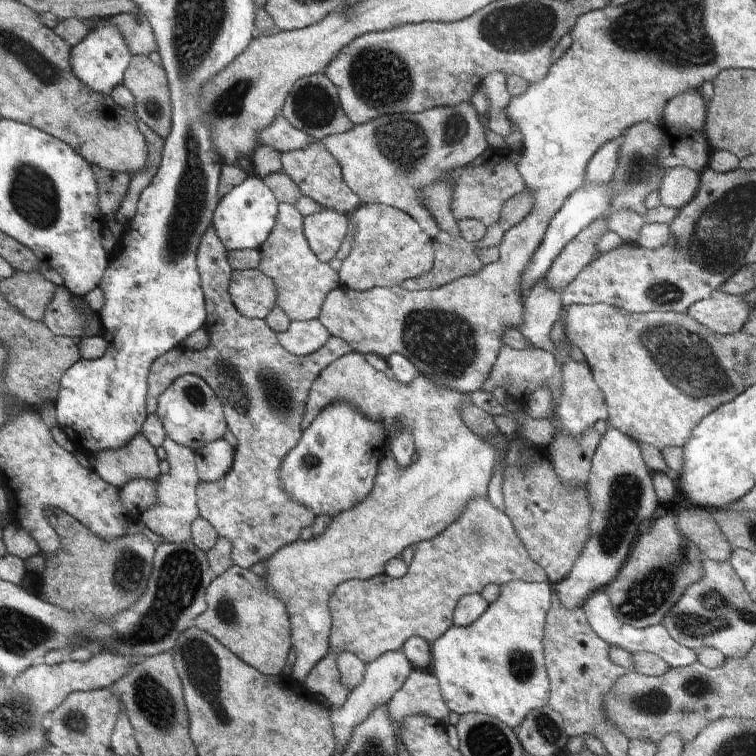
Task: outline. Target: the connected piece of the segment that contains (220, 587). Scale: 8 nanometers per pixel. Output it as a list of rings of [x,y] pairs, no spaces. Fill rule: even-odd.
[[[233,565],[214,578],[206,590],[205,602],[206,610],[194,620],[197,628],[212,634],[222,646],[261,674],[283,676],[292,647],[291,625],[282,598],[266,590],[264,578]]]

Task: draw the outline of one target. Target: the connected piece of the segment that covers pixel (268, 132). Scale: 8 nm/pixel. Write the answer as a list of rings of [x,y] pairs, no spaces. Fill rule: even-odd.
[[[280,113],[270,126],[266,126],[258,133],[258,137],[261,140],[261,145],[270,146],[280,153],[304,150],[306,146],[310,146],[310,143],[315,141],[308,134],[293,128]]]

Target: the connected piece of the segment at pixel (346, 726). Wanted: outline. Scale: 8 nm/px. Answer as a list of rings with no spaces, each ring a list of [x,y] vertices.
[[[394,650],[394,652],[386,652],[380,658],[365,665],[364,679],[354,690],[350,691],[348,698],[340,708],[331,708],[330,724],[332,724],[332,732],[334,734],[334,742],[336,742],[337,754],[344,752],[346,746],[350,744],[350,736],[354,732],[356,726],[360,726],[370,712],[374,712],[374,708],[386,705],[392,696],[398,690],[402,689],[406,678],[412,672],[413,667],[410,660],[406,658],[406,654],[402,650]]]

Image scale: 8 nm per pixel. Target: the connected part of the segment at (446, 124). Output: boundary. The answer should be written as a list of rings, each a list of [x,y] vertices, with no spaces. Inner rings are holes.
[[[470,100],[454,106],[438,106],[422,114],[386,114],[364,124],[353,124],[352,130],[328,136],[321,144],[338,162],[346,187],[358,196],[361,205],[379,203],[402,210],[428,234],[437,231],[438,226],[434,216],[424,208],[422,188],[446,178],[448,172],[455,175],[458,168],[471,166],[489,154],[480,114]]]

